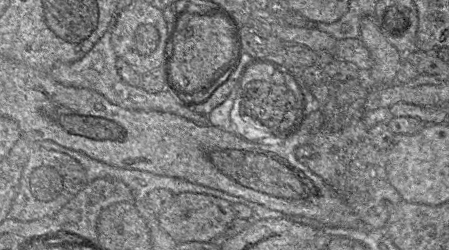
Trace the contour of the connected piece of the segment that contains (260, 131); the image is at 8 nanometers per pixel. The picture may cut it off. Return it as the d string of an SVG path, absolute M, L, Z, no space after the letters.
M235 84L228 98L209 113L209 123L251 142L271 136L265 125L242 113L242 99L243 86Z

